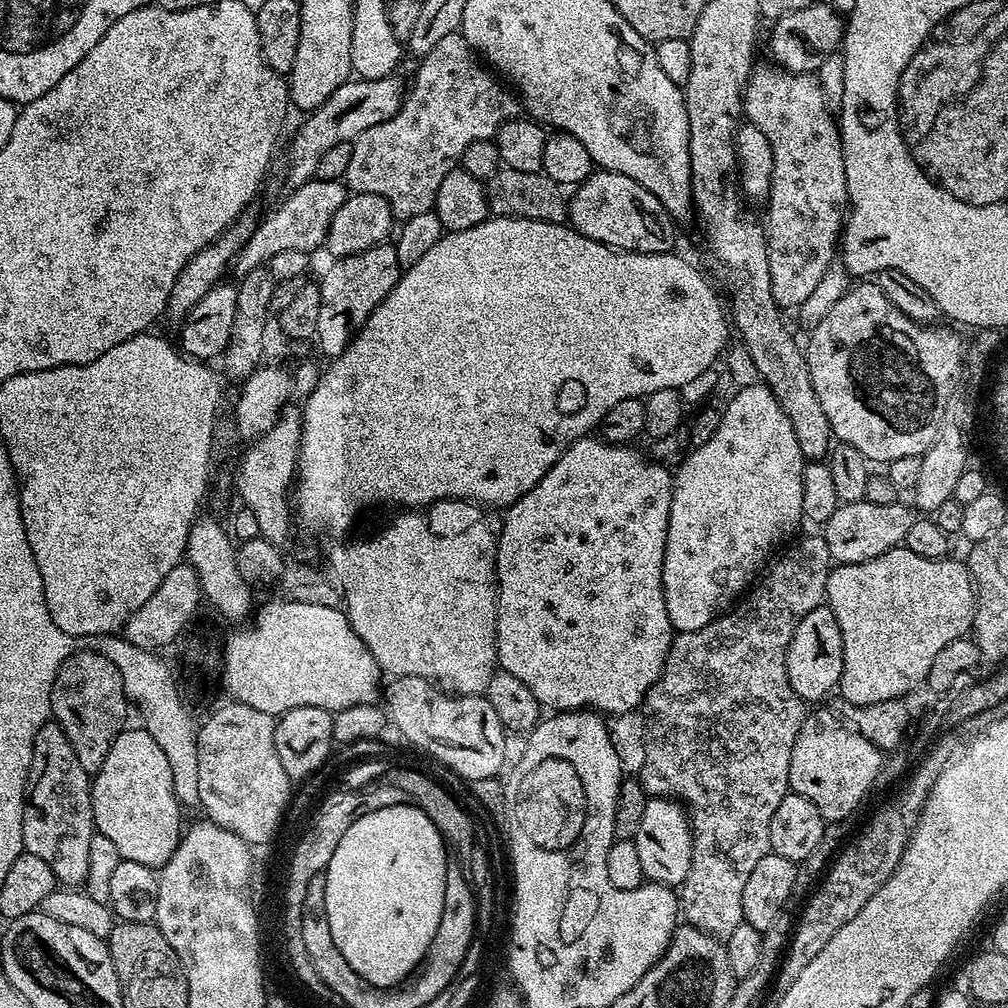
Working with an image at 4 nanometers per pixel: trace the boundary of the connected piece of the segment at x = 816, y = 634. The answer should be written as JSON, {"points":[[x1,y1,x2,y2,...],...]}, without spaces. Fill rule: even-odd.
{"points":[[827,603,819,604,810,610,810,614,806,614,806,618,796,623,794,634,790,638,786,670,794,694,798,694,805,702,811,702,820,700,831,692,835,693,842,678,843,661,842,630,838,626,838,618,834,618,834,610,830,610]]}

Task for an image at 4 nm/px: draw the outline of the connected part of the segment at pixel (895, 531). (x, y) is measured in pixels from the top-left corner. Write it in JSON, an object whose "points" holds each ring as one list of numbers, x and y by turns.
{"points":[[866,499,849,504,841,502,822,526,822,535,833,561,836,564,857,564,878,558,878,554,886,554,891,548,901,547,910,526,914,526,918,519,913,505,908,504,899,499,886,502,886,506,878,506,878,502]]}

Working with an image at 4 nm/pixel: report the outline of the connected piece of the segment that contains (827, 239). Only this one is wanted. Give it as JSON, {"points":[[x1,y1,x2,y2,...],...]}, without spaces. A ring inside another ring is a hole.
{"points":[[779,66,771,67,757,67,748,77,748,85,744,87,743,115,747,123,766,134,766,142,770,142,774,158,772,181,766,197,770,290,778,307,782,310,796,310,806,302,806,298,810,298,810,294,814,294,818,282,822,282,822,274,826,274,826,270,833,267,837,259,838,245,842,240,849,209,846,166,840,141,840,126,817,77,806,72,786,72]]}

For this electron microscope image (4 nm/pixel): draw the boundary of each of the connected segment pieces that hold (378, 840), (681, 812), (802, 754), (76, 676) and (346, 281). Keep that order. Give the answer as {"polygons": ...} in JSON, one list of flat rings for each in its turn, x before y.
{"polygons":[[[405,802,398,806,386,806,382,810,374,810,362,818,358,818,352,823,350,830,346,830,346,834,342,834,342,838,338,838,332,855,327,857,326,871,323,873,325,912,329,919,330,931,334,936,334,943,341,951,342,957,346,958,346,962,350,964,350,969,356,971,361,979,373,988,377,990,395,989,397,986,403,985,423,964,424,956,428,953,428,947,434,938,434,930,438,930,438,918,442,918,442,894,446,894,446,870,450,866,447,851,449,852,449,849,446,847,445,838,439,832,438,826,415,803]],[[651,797,633,837,641,859,642,872,647,881,663,887,677,887,684,883,693,856,691,821,683,805,669,797]],[[809,711,790,750,788,786,802,794,802,798,810,798,825,822,844,820,854,815,856,807,867,798,876,779,881,778,885,764,882,749,845,723,835,711]],[[100,650,73,652,56,672,50,702,51,719,60,725,66,738,70,738,70,746,74,746,82,770,95,774,102,762,106,762,106,754,110,754,116,735,124,731,124,719,130,709,118,666,114,666,112,659]],[[391,243,376,244,362,254,342,256,331,261,332,265,318,280,322,307,318,310,318,330,314,337,317,344,328,358,335,358,348,349,348,343,359,332,361,326,370,318,370,314,390,290,394,290,400,281,401,266,398,254]]]}

